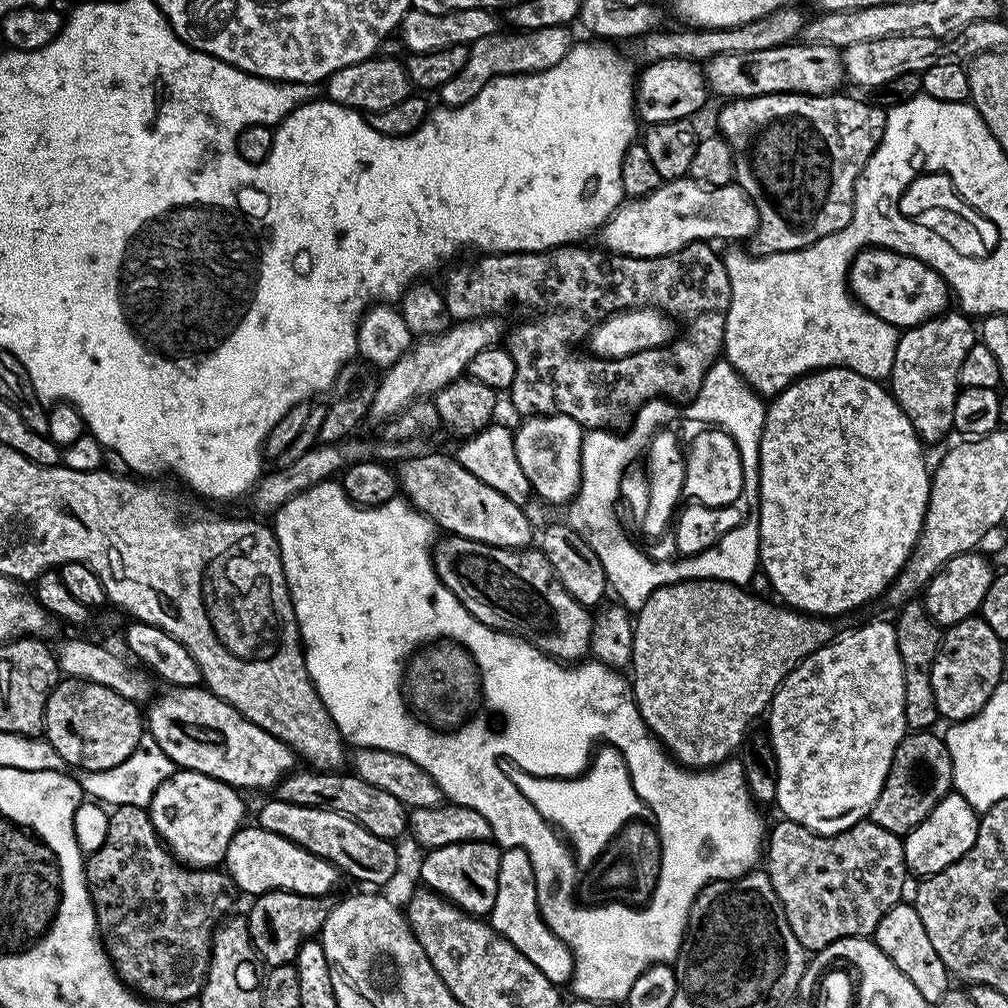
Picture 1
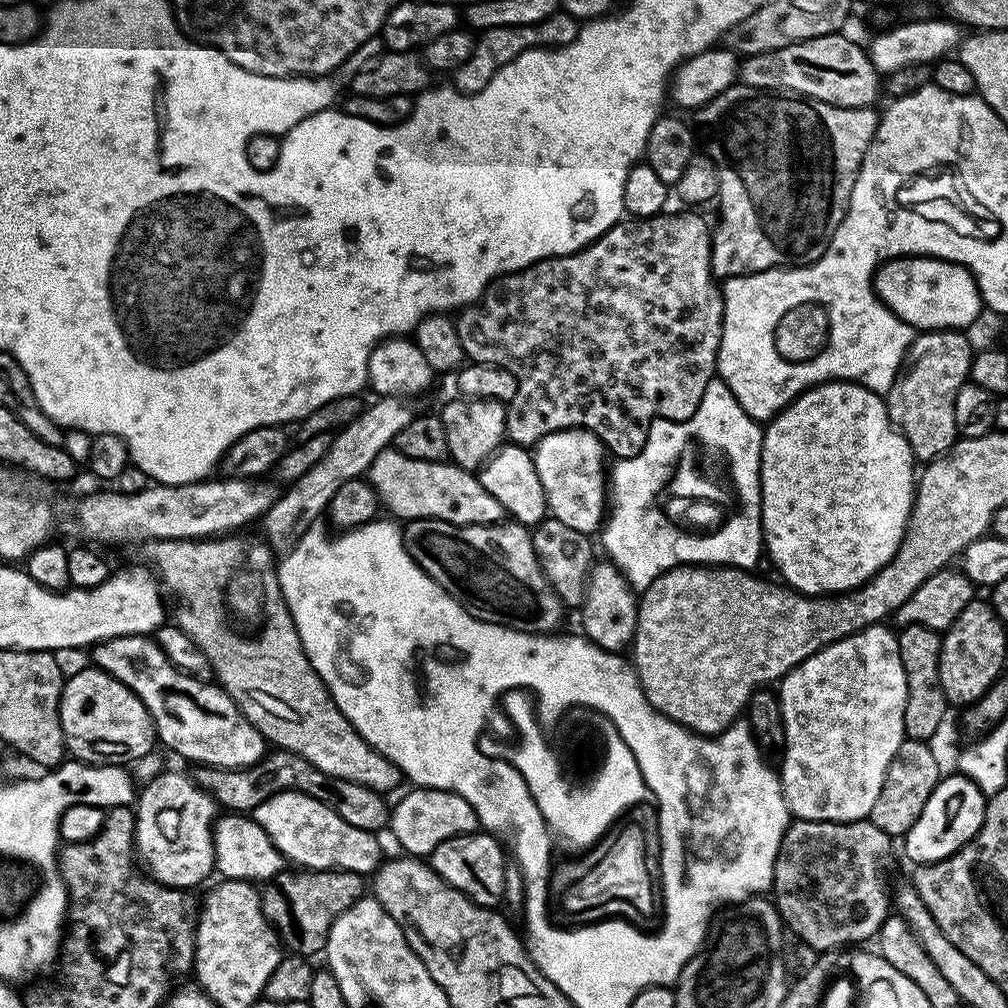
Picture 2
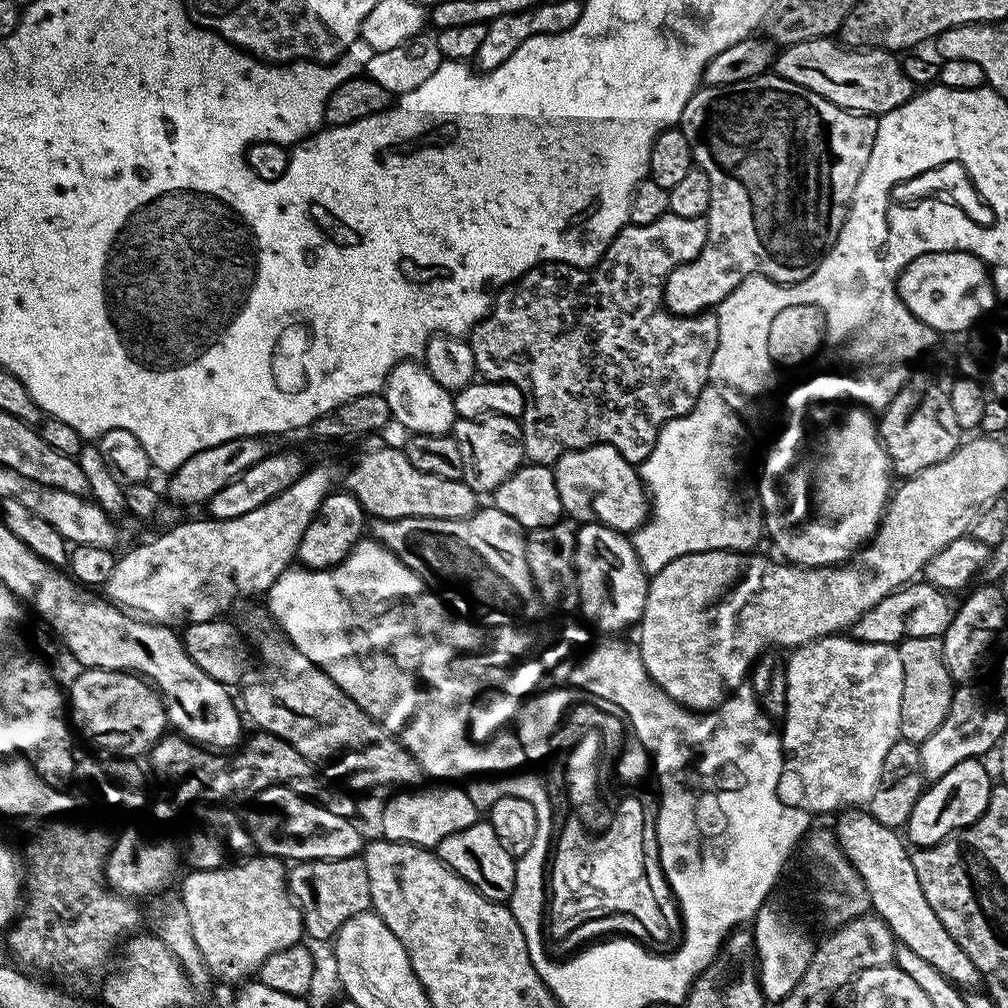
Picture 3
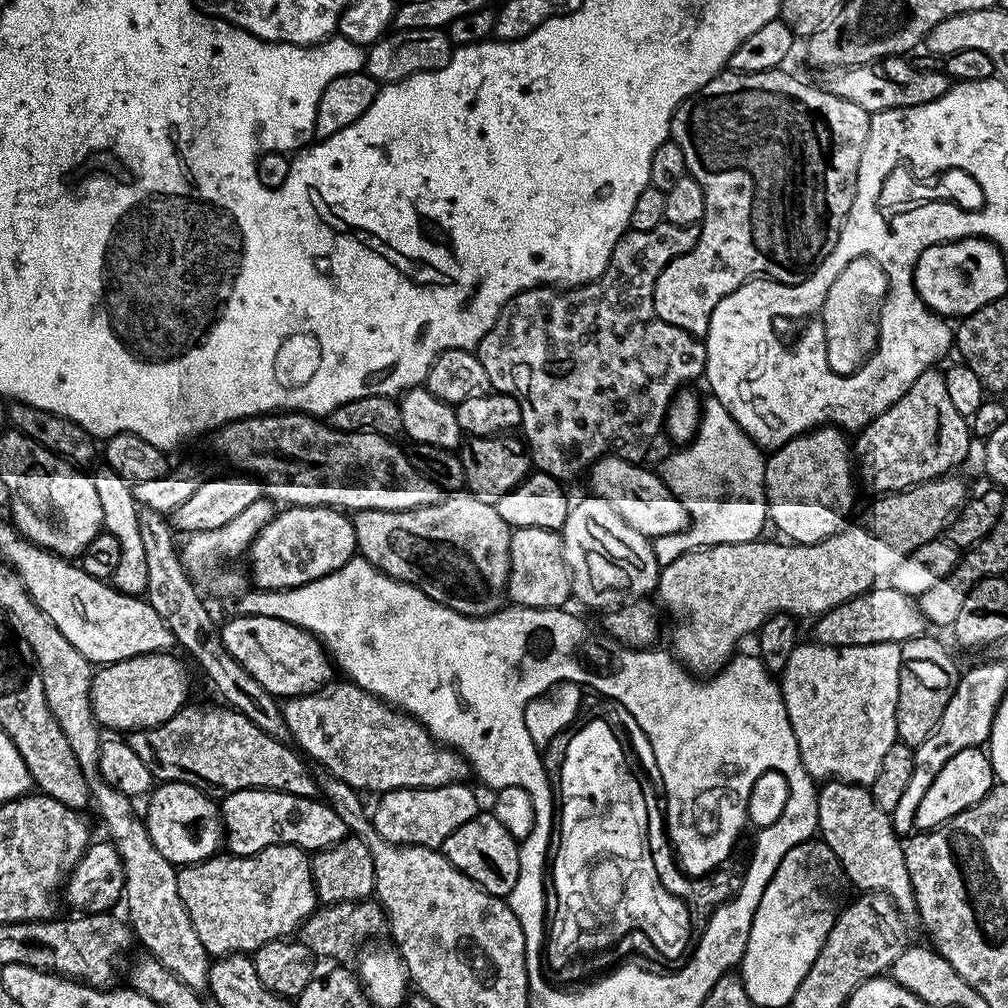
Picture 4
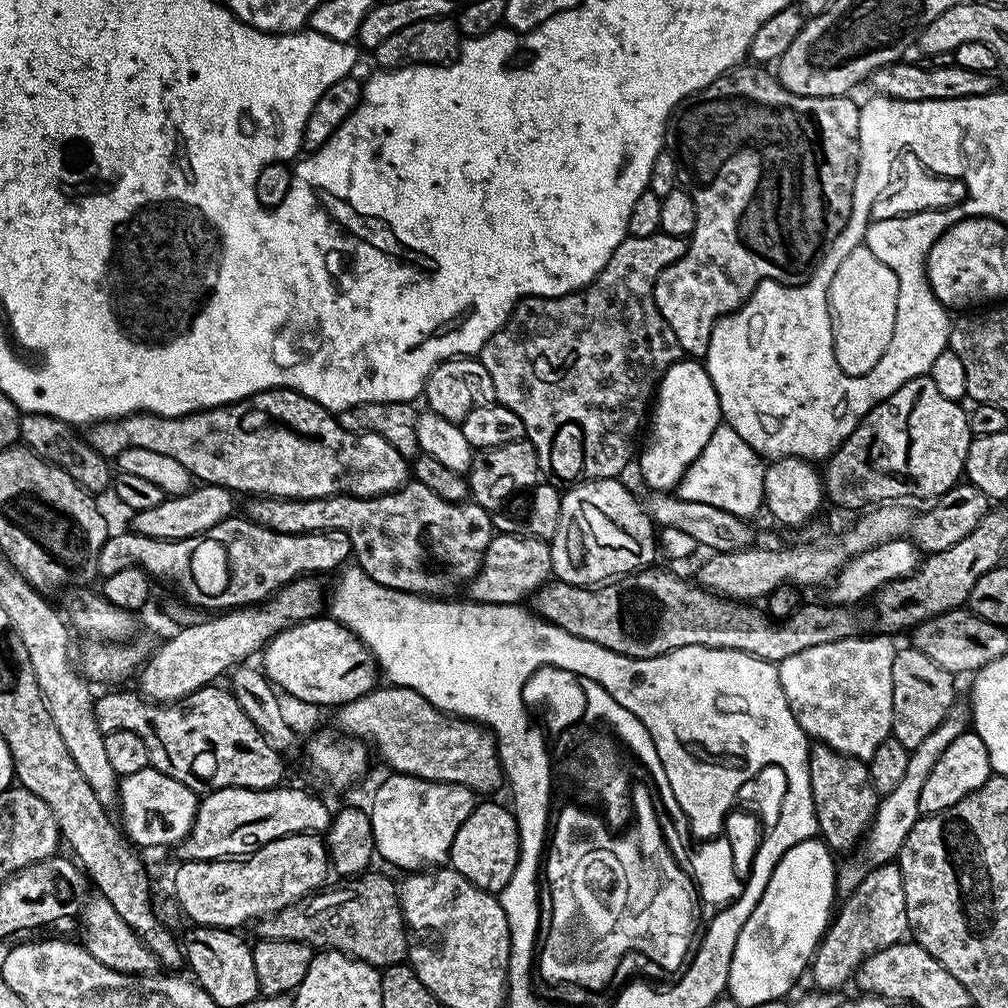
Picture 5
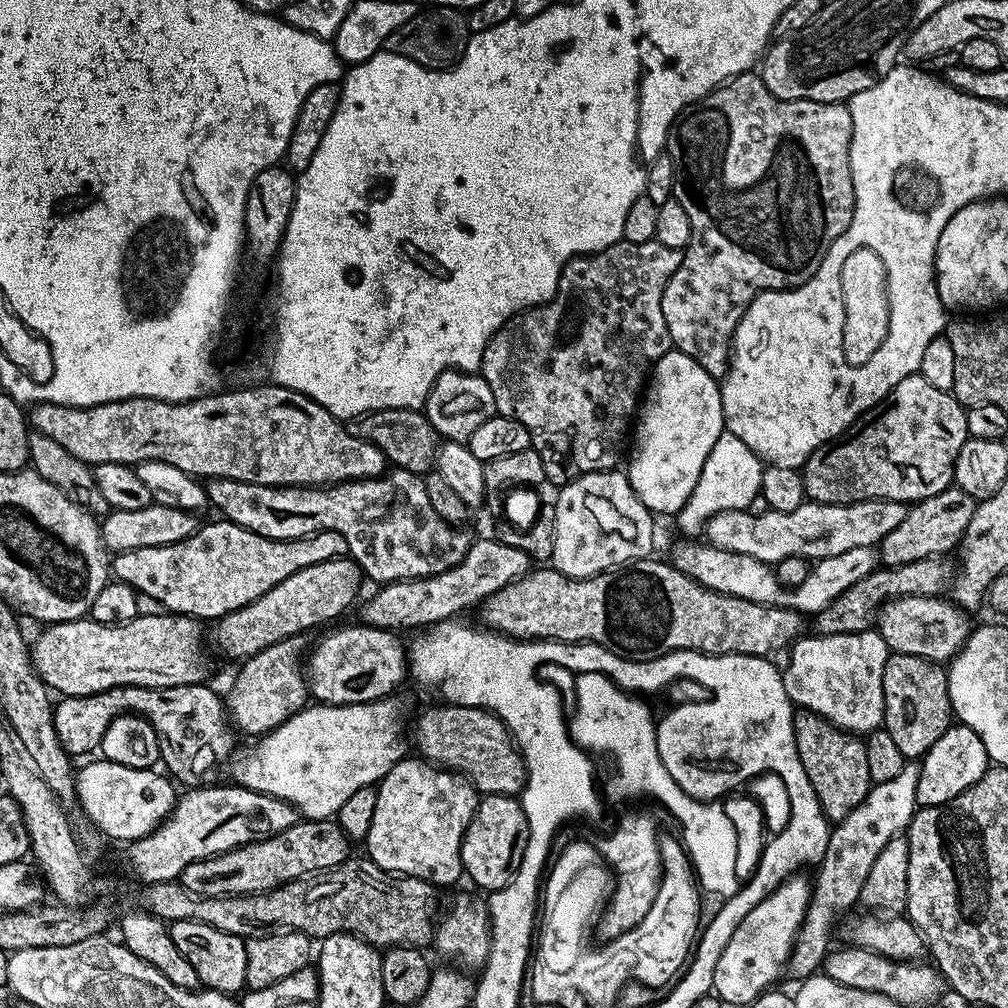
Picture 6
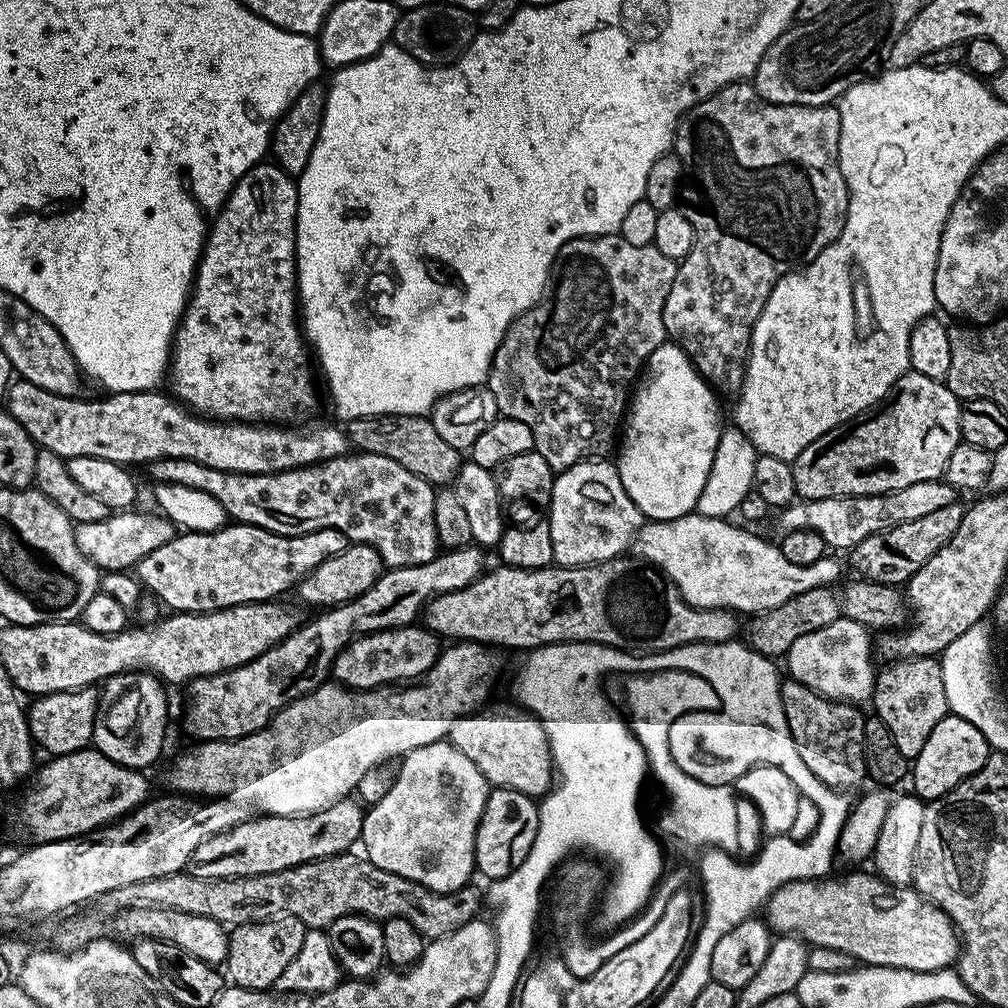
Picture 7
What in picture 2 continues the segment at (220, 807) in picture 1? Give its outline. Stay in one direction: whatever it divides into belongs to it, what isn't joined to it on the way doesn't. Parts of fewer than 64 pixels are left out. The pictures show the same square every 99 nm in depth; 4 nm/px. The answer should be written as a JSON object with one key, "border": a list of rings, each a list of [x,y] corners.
{"border":[[[171,770],[152,777],[143,788],[134,808],[136,852],[141,867],[158,884],[184,891],[196,889],[215,871],[216,844],[212,836],[218,812],[215,800],[189,775]]]}

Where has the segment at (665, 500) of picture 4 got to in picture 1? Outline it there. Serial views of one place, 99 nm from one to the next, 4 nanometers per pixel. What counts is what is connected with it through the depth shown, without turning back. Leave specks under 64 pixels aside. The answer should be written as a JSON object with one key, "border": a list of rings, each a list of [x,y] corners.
{"border":[[[530,416],[523,421],[524,425],[514,432],[514,450],[518,450],[518,462],[530,482],[533,493],[552,504],[567,505],[580,488],[580,459],[582,446],[586,435],[585,429],[580,427],[574,418],[565,416]]]}

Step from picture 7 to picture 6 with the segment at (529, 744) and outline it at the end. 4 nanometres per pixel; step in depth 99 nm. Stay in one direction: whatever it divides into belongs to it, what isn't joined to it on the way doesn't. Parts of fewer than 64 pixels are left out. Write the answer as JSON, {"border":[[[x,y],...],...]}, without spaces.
{"border":[[[451,702],[443,706],[445,708],[432,708],[417,718],[416,748],[420,751],[417,753],[437,766],[459,770],[481,793],[497,796],[519,793],[526,775],[524,759],[507,739],[500,740],[500,719],[486,708]]]}

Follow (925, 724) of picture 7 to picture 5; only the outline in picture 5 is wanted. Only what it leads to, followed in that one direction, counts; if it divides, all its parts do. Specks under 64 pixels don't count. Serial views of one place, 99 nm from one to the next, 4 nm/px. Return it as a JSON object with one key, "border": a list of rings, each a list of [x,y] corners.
{"border":[[[915,646],[897,651],[892,667],[894,706],[892,707],[891,739],[902,742],[908,749],[917,748],[946,718],[953,704],[957,703],[953,673],[942,670],[934,658],[926,658]]]}

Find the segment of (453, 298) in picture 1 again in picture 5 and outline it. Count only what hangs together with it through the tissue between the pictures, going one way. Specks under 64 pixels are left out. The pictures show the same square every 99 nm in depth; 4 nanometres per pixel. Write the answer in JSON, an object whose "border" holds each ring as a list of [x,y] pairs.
{"border":[[[655,232],[650,234],[646,238],[638,238],[637,236],[627,235],[624,241],[619,244],[619,246],[614,250],[614,254],[610,254],[610,262],[606,262],[604,269],[596,275],[596,279],[592,283],[587,284],[585,288],[580,289],[578,292],[568,292],[565,296],[525,296],[517,302],[516,307],[513,308],[511,314],[508,316],[508,321],[504,323],[500,329],[496,331],[494,335],[486,342],[486,346],[478,354],[478,359],[486,366],[487,372],[490,374],[490,382],[494,382],[494,390],[496,391],[496,403],[506,406],[510,410],[514,410],[514,414],[518,414],[518,418],[522,418],[522,426],[524,427],[524,435],[526,439],[532,443],[534,450],[538,454],[538,462],[540,463],[541,473],[547,474],[548,472],[553,481],[560,482],[560,479],[576,482],[579,480],[595,480],[600,477],[616,478],[621,474],[620,471],[627,466],[628,463],[633,463],[634,453],[637,451],[636,448],[636,435],[640,432],[640,427],[645,427],[646,421],[650,416],[650,405],[653,403],[654,397],[656,395],[657,388],[660,387],[660,379],[666,374],[666,370],[670,370],[670,366],[674,366],[682,358],[682,353],[680,351],[680,343],[678,338],[674,338],[674,330],[670,330],[670,326],[666,326],[666,322],[662,318],[662,314],[658,310],[656,305],[656,299],[654,298],[654,286],[658,282],[658,278],[662,274],[662,270],[666,270],[674,262],[678,262],[678,258],[682,258],[686,254],[688,249],[688,240],[683,236],[675,236],[674,234],[666,234],[665,232]]]}

